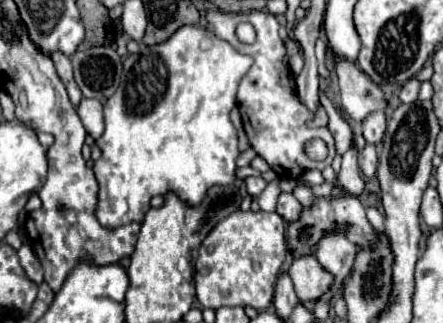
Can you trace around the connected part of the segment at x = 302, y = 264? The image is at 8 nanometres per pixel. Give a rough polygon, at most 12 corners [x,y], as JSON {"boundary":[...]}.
{"boundary":[[314,255],[294,259],[288,273],[298,299],[318,301],[334,283]]}

